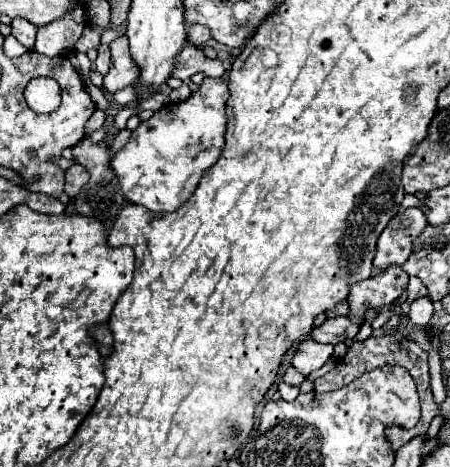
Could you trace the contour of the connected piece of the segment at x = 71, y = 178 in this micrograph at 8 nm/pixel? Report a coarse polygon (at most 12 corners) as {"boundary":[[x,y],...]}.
{"boundary":[[75,163],[65,171],[65,193],[77,197],[89,173]]}

